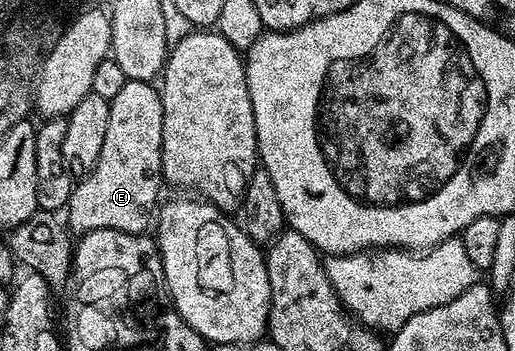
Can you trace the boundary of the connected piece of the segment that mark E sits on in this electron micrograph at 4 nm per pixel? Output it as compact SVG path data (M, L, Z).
M127 79L120 94L109 102L108 131L104 133L100 158L96 158L94 169L75 183L64 216L69 227L78 234L105 228L142 234L155 219L160 204L158 195L164 189L162 94L151 81Z

